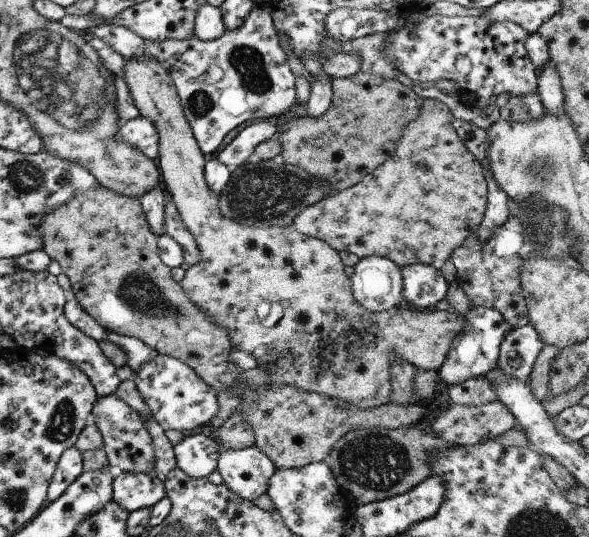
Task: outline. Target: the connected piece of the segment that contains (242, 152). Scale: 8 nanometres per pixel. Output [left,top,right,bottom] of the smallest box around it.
[217,119,276,171]

